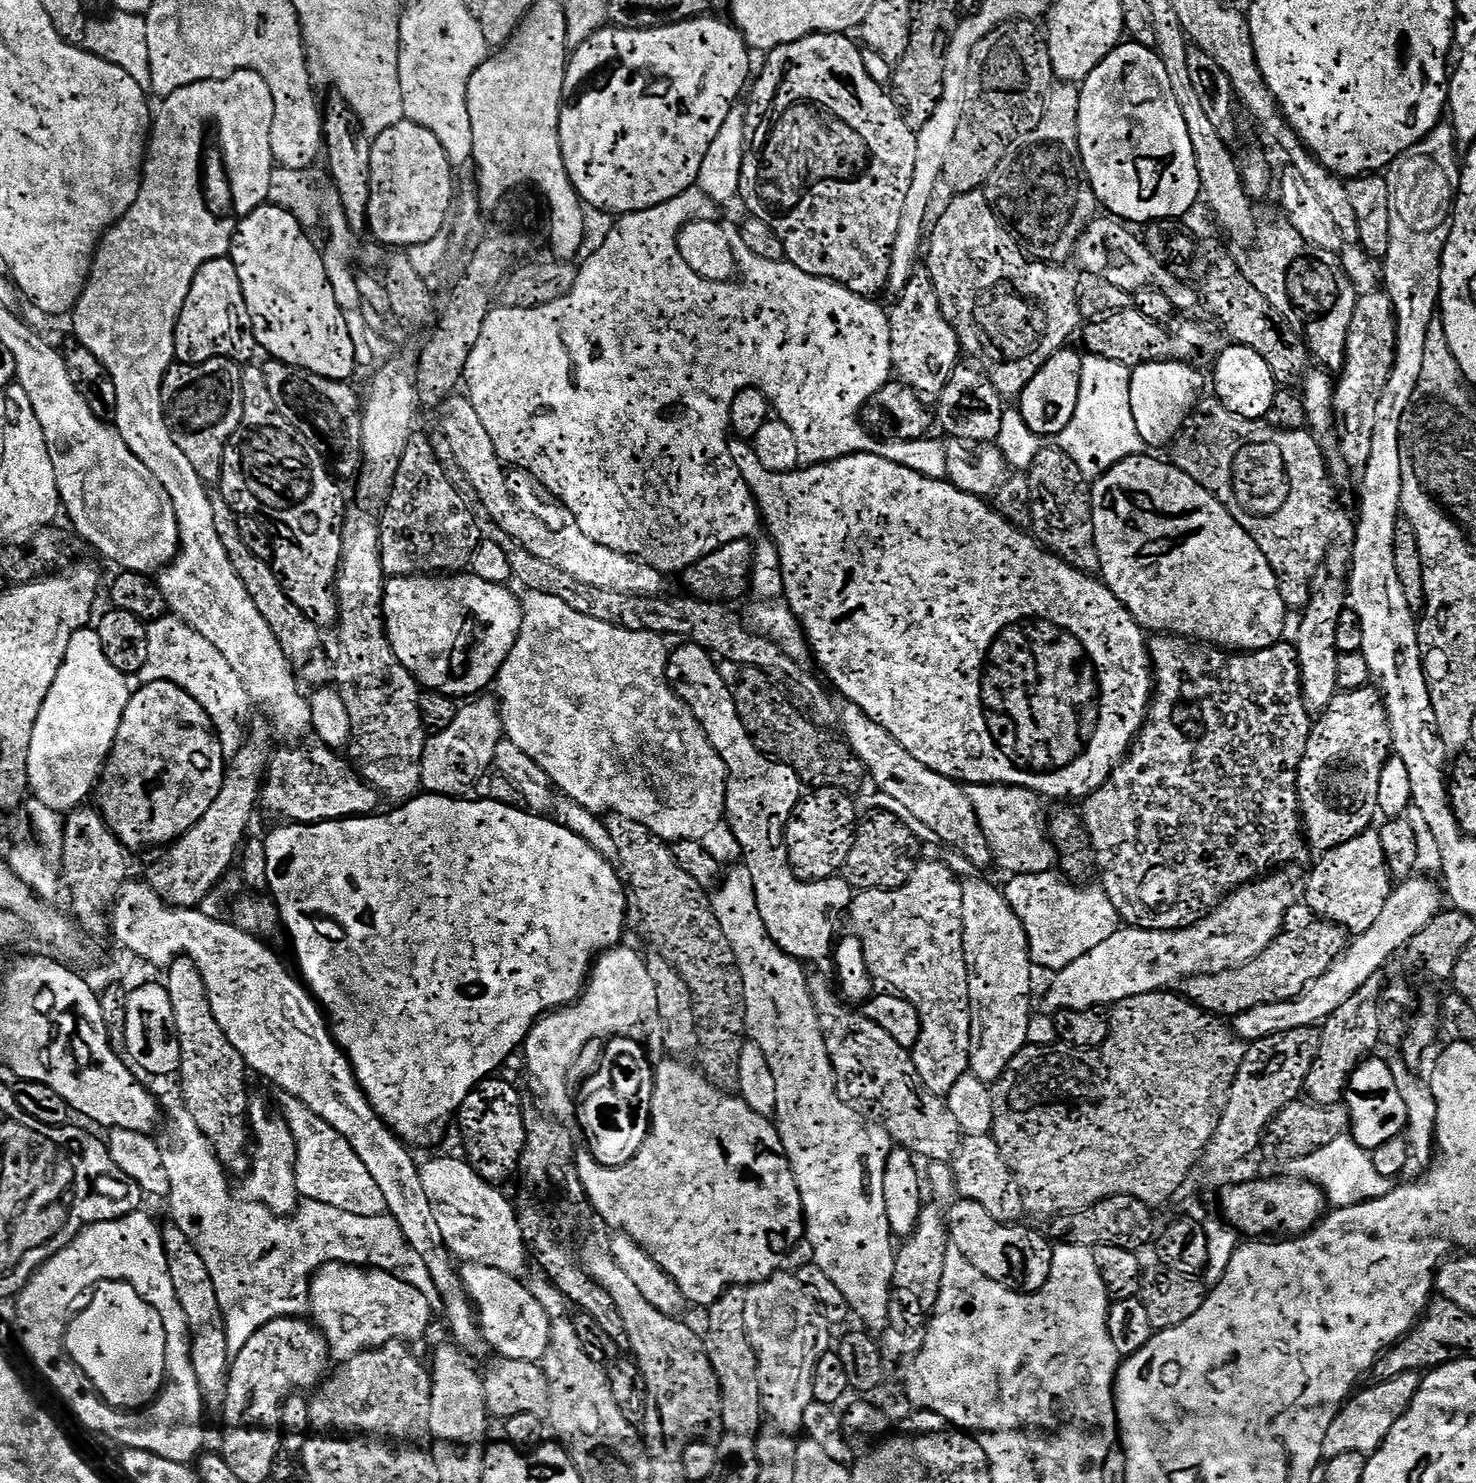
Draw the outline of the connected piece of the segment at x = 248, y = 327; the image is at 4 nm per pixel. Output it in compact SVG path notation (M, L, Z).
M231 258L206 262L202 270L198 270L190 286L190 294L186 294L186 302L176 323L176 360L181 364L201 364L210 362L214 358L248 362L255 357L252 356L255 352L258 352L256 335L252 329L250 310L246 306L242 282L238 278L238 270L234 262Z

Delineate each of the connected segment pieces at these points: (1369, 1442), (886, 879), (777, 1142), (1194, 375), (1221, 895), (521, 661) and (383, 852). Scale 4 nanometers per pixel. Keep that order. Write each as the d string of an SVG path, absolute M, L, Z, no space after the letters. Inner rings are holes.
M1419 1372L1398 1374L1398 1378L1369 1383L1369 1388L1361 1387L1355 1395L1345 1400L1334 1422L1330 1422L1330 1430L1326 1430L1326 1438L1322 1441L1324 1460L1330 1461L1347 1452L1369 1457L1378 1451L1386 1434L1394 1430L1394 1422L1398 1422L1398 1418L1406 1414L1410 1402L1414 1402L1414 1394L1418 1394L1421 1379Z
M872 812L857 823L854 846L850 846L850 854L842 869L843 879L853 890L869 892L875 888L901 888L916 873L921 859L920 840L912 833L912 824L900 816L892 812Z
M664 1058L655 1065L656 1091L652 1097L652 1126L648 1130L648 1136L644 1145L640 1147L638 1159L631 1164L623 1164L617 1168L602 1166L587 1150L576 1153L576 1165L584 1192L588 1196L591 1211L596 1212L612 1228L621 1228L646 1255L652 1256L652 1260L676 1283L676 1288L692 1304L704 1304L711 1306L727 1288L737 1286L751 1286L760 1284L775 1276L785 1267L784 1259L792 1252L796 1243L801 1243L806 1232L804 1223L804 1207L800 1204L800 1191L796 1185L796 1179L792 1173L792 1167L788 1161L788 1155L784 1153L780 1131L769 1117L756 1114L754 1110L740 1099L739 1095L731 1092L722 1092L716 1089L708 1081L699 1067L684 1064L680 1058Z
M1181 360L1139 364L1131 373L1130 410L1134 410L1134 426L1138 426L1138 434L1142 434L1142 442L1149 449L1167 449L1205 395L1205 373Z
M1156 634L1150 640L1150 655L1154 665L1154 695L1150 715L1142 735L1129 755L1125 756L1110 778L1082 804L1082 823L1088 830L1094 864L1100 867L1099 883L1117 908L1121 921L1127 927L1142 930L1175 932L1178 928L1191 928L1202 917L1213 912L1238 886L1251 884L1271 873L1283 869L1304 856L1306 836L1302 831L1300 793L1296 791L1296 775L1306 754L1306 742L1312 733L1313 713L1308 711L1300 680L1299 658L1291 643L1281 642L1257 652L1243 654L1225 650L1187 636Z
M528 592L523 597L524 617L518 638L504 659L504 665L494 681L494 688L500 691L498 703L501 707L500 717L504 723L505 737L518 746L526 754L526 758L534 758L542 770L553 782L557 789L560 788L565 797L578 802L593 814L616 813L625 815L628 819L642 823L647 829L652 830L658 838L667 842L678 840L707 841L708 835L715 830L725 819L726 794L728 793L728 767L723 758L714 750L706 730L694 718L690 706L682 702L680 695L668 683L668 658L670 648L667 648L665 637L655 632L635 632L619 628L616 624L602 622L598 618L590 618L586 614L578 614L562 598L550 598L537 592Z
M418 794L410 801L393 807L389 816L381 814L369 814L366 816L350 816L347 820L323 820L317 824L289 824L276 826L276 829L264 840L264 872L268 875L268 888L272 891L271 899L279 909L279 923L282 928L288 931L288 936L292 939L292 948L296 951L296 964L300 967L298 976L306 985L308 991L315 997L315 1001L326 1013L331 1024L331 1033L336 1042L340 1045L341 1051L348 1056L352 1064L353 1072L357 1082L365 1094L365 1098L372 1104L372 1108L388 1124L389 1128L404 1142L413 1149L428 1148L431 1144L436 1144L443 1134L444 1128L440 1123L448 1120L459 1113L462 1102L472 1093L483 1080L489 1079L512 1055L517 1055L518 1049L523 1045L524 1039L530 1034L530 1030L536 1025L537 1020L545 1013L554 1012L558 1008L566 1008L575 1000L579 1000L584 992L584 985L588 983L593 964L596 963L597 956L602 952L607 952L609 948L617 947L624 936L624 923L628 920L628 904L630 908L630 896L626 891L625 881L618 871L617 865L609 857L604 856L594 846L590 846L588 840L578 838L568 828L556 823L555 819L544 814L537 814L531 810L515 804L503 804L497 800L481 798L481 800L468 800L472 798L457 798L455 796L433 796L431 794Z

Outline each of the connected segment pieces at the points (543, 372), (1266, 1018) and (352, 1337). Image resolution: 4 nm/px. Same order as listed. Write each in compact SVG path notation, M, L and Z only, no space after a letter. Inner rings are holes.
M693 186L678 194L678 198L662 202L662 206L619 217L615 221L617 224L605 234L604 241L597 246L596 252L583 257L584 265L579 265L574 290L570 290L566 298L558 298L558 302L550 302L537 308L493 307L485 320L482 336L464 367L463 383L466 388L468 384L466 395L471 400L474 410L478 410L478 418L482 418L482 426L486 426L490 442L494 442L494 450L505 465L536 477L541 488L546 489L561 504L568 507L570 514L574 514L578 526L582 526L582 531L594 538L598 546L618 550L618 554L636 556L665 574L683 573L684 569L701 560L706 554L716 552L735 540L749 539L753 535L751 532L760 528L756 500L728 453L730 406L734 398L738 398L738 394L747 388L762 390L771 401L775 415L794 430L794 436L800 443L800 458L805 465L825 464L850 454L873 452L882 458L890 458L892 462L898 462L900 466L906 466L926 478L943 480L948 474L944 448L946 444L943 439L877 438L862 419L862 413L870 398L874 398L874 394L878 394L878 390L889 384L894 376L892 322L889 313L885 309L883 312L876 305L875 299L854 294L845 284L836 284L833 280L806 274L798 270L798 266L789 264L787 259L767 261L743 246L737 249L737 263L742 276L744 272L744 280L703 280L690 268L686 258L682 258L679 247L680 231L691 220L716 220L716 212L718 205L705 192L701 192L699 187Z
M1413 874L1407 880L1397 883L1382 909L1382 914L1370 930L1357 935L1349 943L1341 955L1322 978L1318 978L1301 996L1286 1002L1270 1002L1266 1006L1254 1006L1254 1010L1246 1010L1246 1014L1234 1017L1236 1035L1245 1042L1261 1040L1274 1034L1282 1034L1286 1030L1299 1028L1315 1028L1323 1025L1338 1006L1346 1003L1355 992L1370 978L1380 976L1380 967L1395 954L1396 951L1407 949L1408 943L1442 911L1442 888L1432 880L1419 880L1419 875Z
M327 1264L316 1271L312 1278L312 1299L310 1301L310 1320L315 1324L328 1342L331 1359L343 1362L354 1358L370 1348L381 1348L391 1340L413 1342L428 1328L432 1320L433 1301L427 1300L414 1286L402 1282L394 1274L381 1268L360 1268L356 1264Z

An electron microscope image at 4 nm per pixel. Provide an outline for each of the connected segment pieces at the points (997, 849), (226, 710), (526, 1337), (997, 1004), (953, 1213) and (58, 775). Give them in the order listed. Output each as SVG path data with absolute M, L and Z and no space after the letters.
M970 784L965 787L966 794L974 806L986 840L992 852L995 865L1006 870L1008 874L1049 872L1057 863L1058 853L1051 841L1048 818L1042 810L1041 799L1028 788L1010 787L1003 784Z
M166 614L162 619L148 624L146 666L142 666L138 680L140 684L170 682L186 690L186 694L190 694L190 698L194 698L194 702L198 702L198 706L202 706L202 710L206 710L211 718L225 757L238 754L244 744L244 737L248 734L254 705L246 692L246 686L230 663L226 662L218 647L198 634L186 621L180 620L176 615Z
M463 1263L459 1269L461 1287L468 1295L481 1332L483 1332L489 1347L497 1357L505 1360L521 1360L530 1362L531 1360L543 1361L544 1355L548 1352L548 1347L552 1341L552 1319L546 1314L542 1302L532 1296L532 1289L523 1279L506 1274L502 1270L494 1270L490 1266L481 1264Z
M988 880L963 881L962 896L962 942L964 958L968 962L968 1001L972 1011L970 1026L970 1072L980 1080L995 1082L999 1080L1006 1066L1029 1043L1028 1027L1032 1024L1032 972L1026 930L1018 918L1018 914L1010 906L999 887L997 889Z
M957 1199L955 1203L956 1205L952 1209L949 1207L946 1212L950 1244L955 1251L962 1254L962 1258L966 1258L966 1262L970 1262L970 1266L982 1270L982 1274L986 1274L986 1278L1006 1286L1011 1292L1027 1294L1036 1292L1042 1286L1046 1286L1046 1282L1050 1278L1050 1270L1052 1269L1054 1244L1043 1231L1040 1231L1040 1233L1035 1232L1032 1228L1020 1228L1024 1226L1021 1226L1019 1223L1003 1224L998 1222L998 1218L990 1218L990 1213L983 1206L978 1206L978 1202Z
M95 627L78 630L78 634L70 638L66 658L62 658L58 678L54 678L54 686L50 686L50 694L46 694L42 710L38 710L34 738L30 738L28 787L42 806L67 814L95 793L133 693L133 689L128 688L128 680L129 677L106 658L102 638L98 638Z

